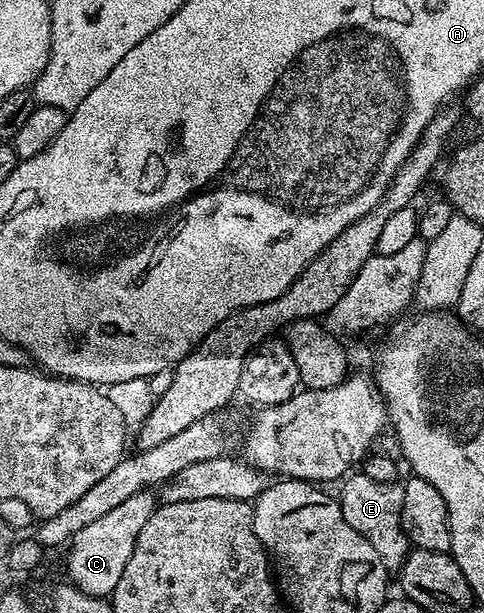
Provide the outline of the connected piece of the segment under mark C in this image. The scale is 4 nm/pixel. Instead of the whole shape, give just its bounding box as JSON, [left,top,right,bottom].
[66,491,155,596]

